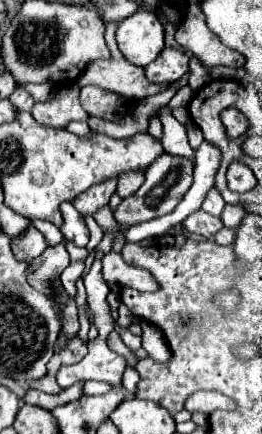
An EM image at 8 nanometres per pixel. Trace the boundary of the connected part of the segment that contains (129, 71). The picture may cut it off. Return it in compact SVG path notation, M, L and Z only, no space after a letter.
M106 23L106 43L112 57L90 63L88 69L80 75L78 85L98 85L126 97L128 101L138 101L164 91L168 85L150 83L144 75L144 67L136 67L124 59L114 39L116 27L118 23Z

